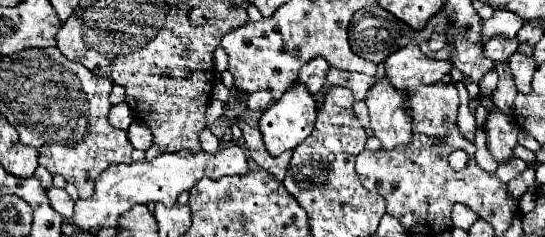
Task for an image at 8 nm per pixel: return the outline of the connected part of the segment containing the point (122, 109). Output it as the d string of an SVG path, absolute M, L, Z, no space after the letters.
M118 103L118 105L112 105L110 109L110 115L108 115L108 121L118 127L118 129L128 129L130 123L132 123L132 111L126 103Z

